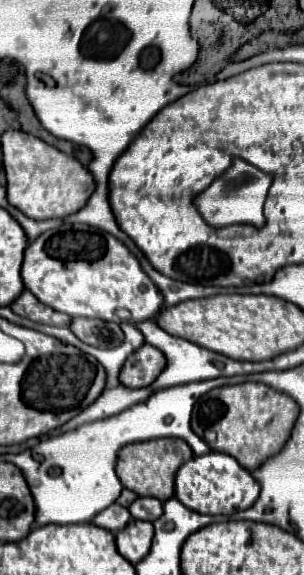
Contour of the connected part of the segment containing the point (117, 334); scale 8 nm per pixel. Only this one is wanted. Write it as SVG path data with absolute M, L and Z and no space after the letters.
M74 318L70 330L84 342L96 348L116 348L122 344L122 330L116 322L104 322L94 318Z

